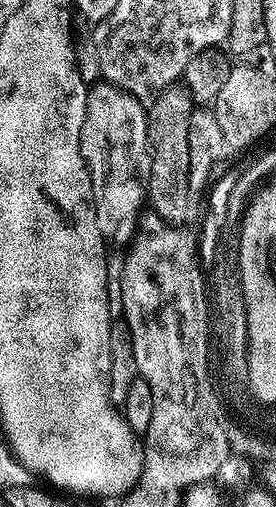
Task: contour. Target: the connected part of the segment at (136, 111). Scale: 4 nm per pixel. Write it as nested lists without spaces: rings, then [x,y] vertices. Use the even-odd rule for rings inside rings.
[[[94,84],[87,92],[87,114],[77,144],[87,164],[87,178],[91,180],[91,204],[95,207],[97,227],[108,246],[130,246],[141,229],[139,216],[148,204],[150,177],[147,114],[144,102],[115,85]]]

